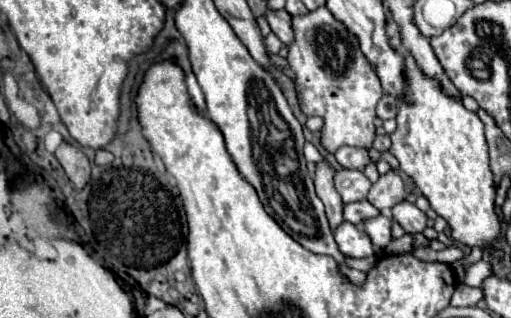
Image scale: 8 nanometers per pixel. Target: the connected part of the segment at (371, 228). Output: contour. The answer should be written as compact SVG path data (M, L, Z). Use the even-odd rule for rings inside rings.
M378 215L378 217L366 219L364 221L364 229L370 235L372 243L376 247L380 247L380 249L384 249L392 241L392 235L390 235L390 217L386 217L386 215Z

